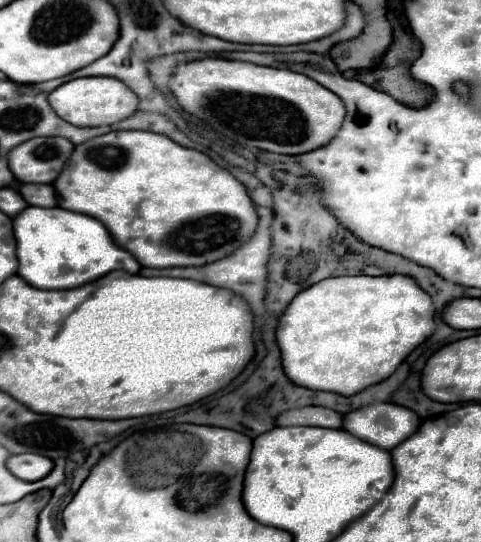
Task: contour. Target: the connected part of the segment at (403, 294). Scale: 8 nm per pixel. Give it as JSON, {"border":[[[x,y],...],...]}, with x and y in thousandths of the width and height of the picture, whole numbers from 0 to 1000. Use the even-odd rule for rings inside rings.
{"border":[[[717,509],[680,513],[622,539],[597,565],[576,601],[588,679],[613,708],[647,720],[680,720],[734,731],[775,708],[805,701],[830,672],[904,613],[904,565],[896,546],[854,509]]]}

